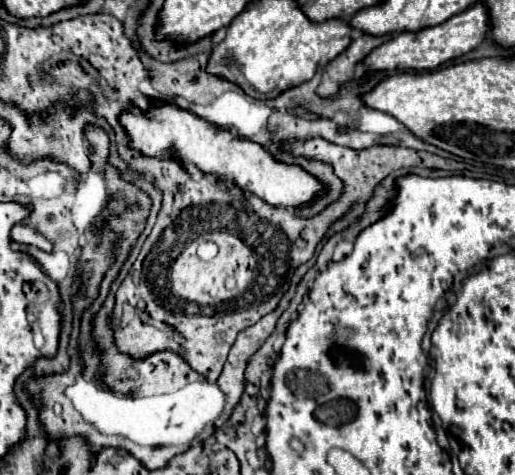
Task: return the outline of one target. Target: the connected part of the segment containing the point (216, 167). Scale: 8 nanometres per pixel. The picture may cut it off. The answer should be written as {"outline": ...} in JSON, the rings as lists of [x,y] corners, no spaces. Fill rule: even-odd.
{"outline":[[[165,103],[151,111],[123,113],[121,125],[131,137],[131,147],[141,151],[143,155],[163,157],[171,153],[177,161],[189,159],[203,173],[213,173],[223,181],[231,181],[271,205],[301,207],[307,205],[313,197],[323,195],[321,183],[313,175],[305,173],[301,167],[279,163],[261,145],[247,139],[235,139],[229,131],[215,129],[195,113],[173,103]]]}

